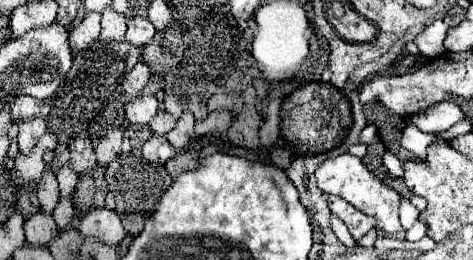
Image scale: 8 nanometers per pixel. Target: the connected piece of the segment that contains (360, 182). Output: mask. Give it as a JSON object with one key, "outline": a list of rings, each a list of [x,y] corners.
{"outline":[[[341,154],[335,158],[325,160],[323,164],[317,166],[315,170],[317,186],[327,192],[327,194],[337,194],[355,208],[359,208],[365,214],[371,214],[377,218],[377,230],[381,230],[387,236],[395,236],[401,230],[399,222],[399,192],[393,188],[385,186],[379,178],[375,178],[367,166],[361,162],[361,158],[351,156],[351,154]]]}

